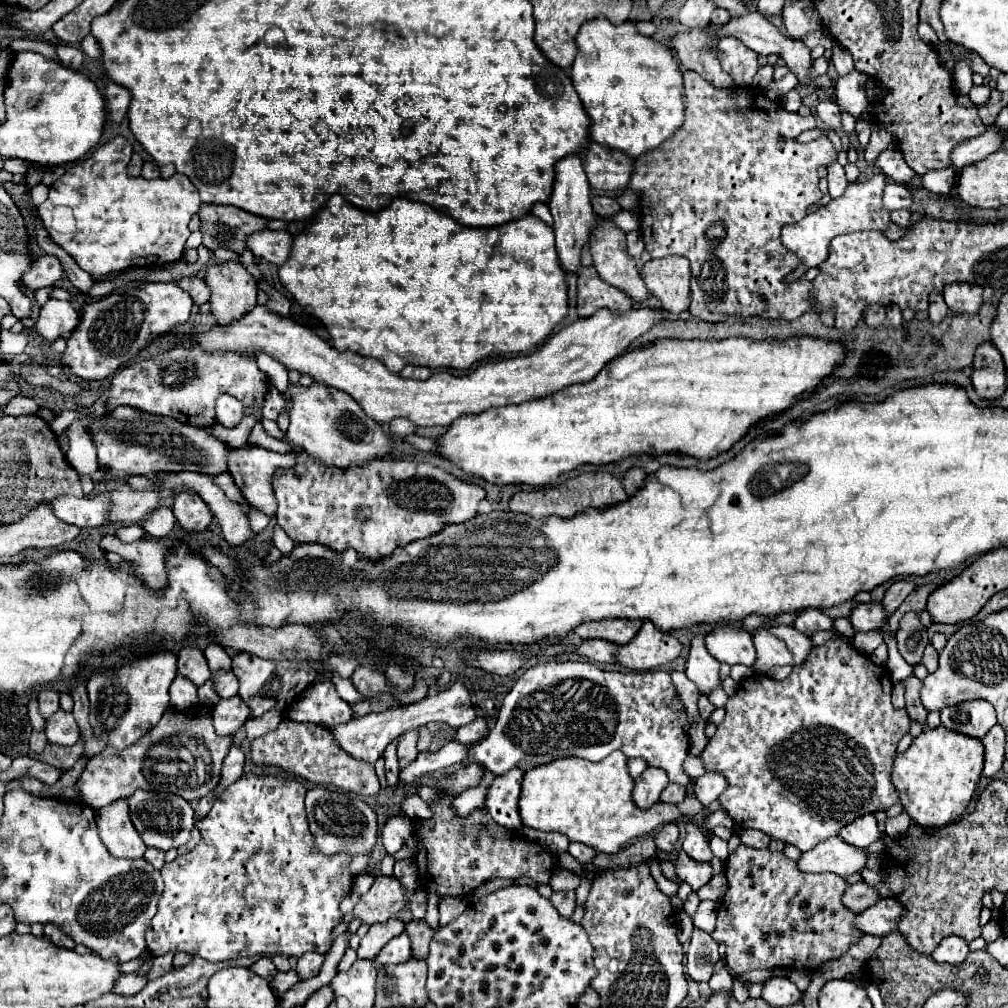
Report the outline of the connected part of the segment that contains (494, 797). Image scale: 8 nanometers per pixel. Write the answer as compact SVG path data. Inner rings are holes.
M512 769L506 775L500 775L492 781L488 787L486 795L486 807L492 815L492 819L510 829L520 833L522 823L520 823L520 813L518 813L518 799L520 799L520 783L524 779L524 771Z

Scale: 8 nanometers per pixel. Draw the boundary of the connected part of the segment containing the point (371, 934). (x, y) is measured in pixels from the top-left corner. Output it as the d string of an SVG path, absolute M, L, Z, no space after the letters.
M390 917L382 923L374 923L368 931L368 935L360 941L358 947L358 957L360 959L374 959L378 955L378 951L396 935L400 935L404 931L404 921Z

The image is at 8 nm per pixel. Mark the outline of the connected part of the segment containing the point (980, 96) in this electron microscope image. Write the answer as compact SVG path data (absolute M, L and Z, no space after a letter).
M974 85L974 87L970 89L968 97L972 99L974 105L982 105L982 103L988 101L988 97L990 97L990 89L988 89L986 85Z

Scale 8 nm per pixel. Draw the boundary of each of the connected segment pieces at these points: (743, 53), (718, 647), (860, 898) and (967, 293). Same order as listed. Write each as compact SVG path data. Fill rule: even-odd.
M724 37L718 43L718 59L722 69L730 73L740 87L750 85L758 71L758 55L734 37Z
M722 627L714 629L706 637L706 647L710 655L728 665L754 665L756 663L756 647L752 643L752 635L742 629Z
M856 883L856 885L848 885L848 891L844 893L842 901L850 911L860 913L872 907L872 903L878 903L880 895L876 895L874 887L870 887L868 883Z
M952 283L944 287L944 301L950 311L972 315L982 305L982 287L972 283Z

